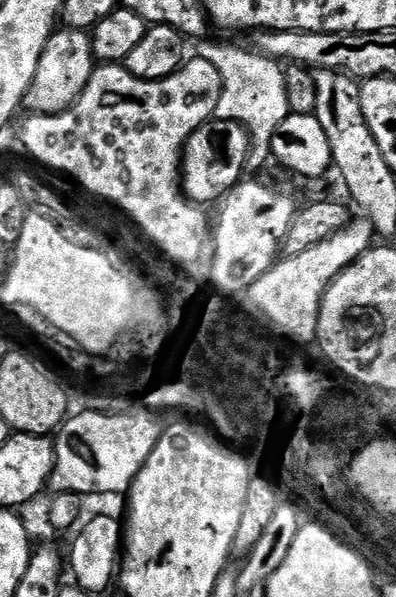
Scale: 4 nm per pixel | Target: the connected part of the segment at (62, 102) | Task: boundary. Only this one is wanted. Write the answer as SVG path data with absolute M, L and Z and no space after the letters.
M60 27L49 37L46 47L42 51L42 59L38 59L38 71L34 71L34 79L28 88L26 105L29 105L33 114L37 113L61 113L70 108L82 95L86 83L90 79L94 68L92 56L92 39L85 30Z

